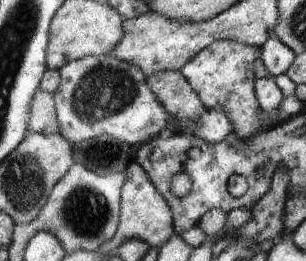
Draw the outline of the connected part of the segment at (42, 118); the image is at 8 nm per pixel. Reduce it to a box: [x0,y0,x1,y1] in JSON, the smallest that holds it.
[28,89,60,135]

